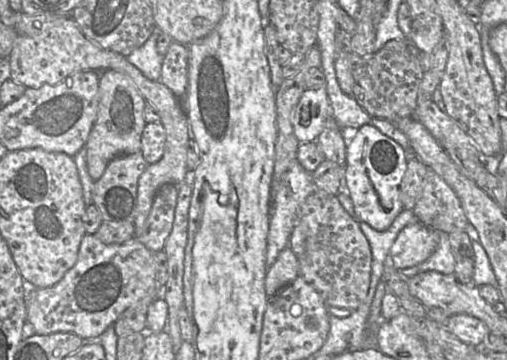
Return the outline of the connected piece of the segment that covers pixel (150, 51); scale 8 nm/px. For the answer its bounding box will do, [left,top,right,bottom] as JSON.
[126,29,164,81]

